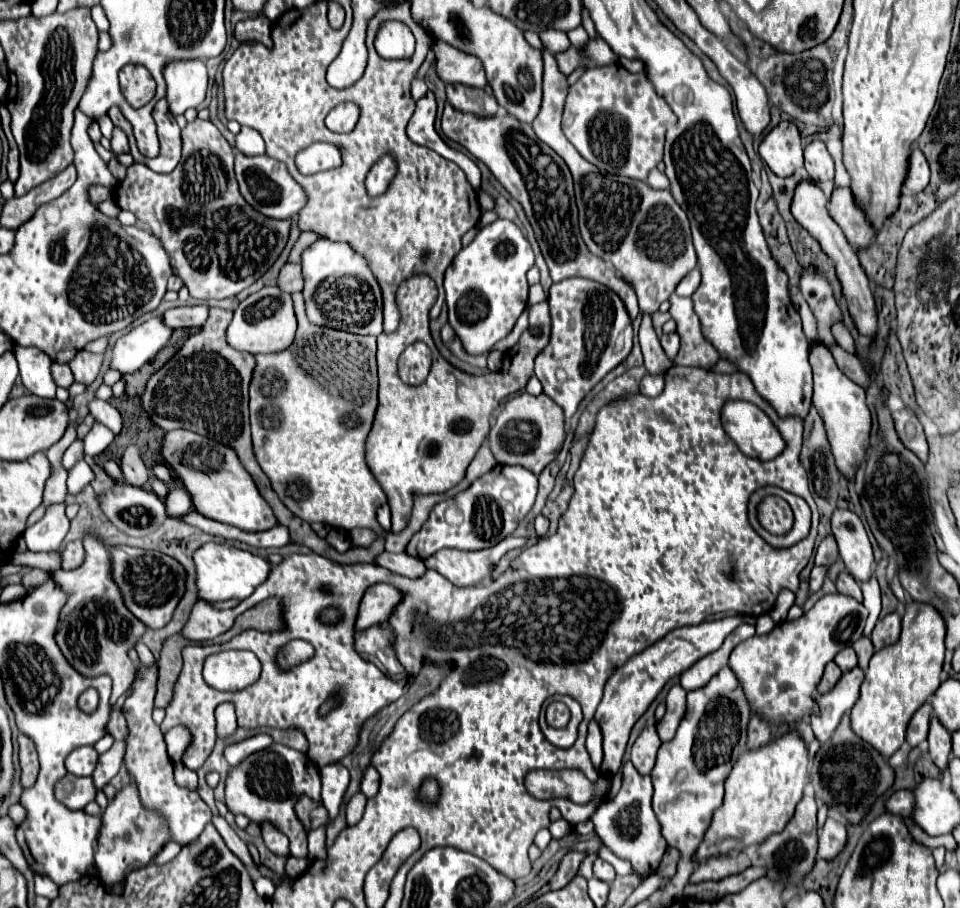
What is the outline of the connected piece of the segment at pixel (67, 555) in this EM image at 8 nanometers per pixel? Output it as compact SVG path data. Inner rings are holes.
M72 541L64 547L62 551L62 569L70 571L70 569L78 569L84 563L84 547L82 541Z

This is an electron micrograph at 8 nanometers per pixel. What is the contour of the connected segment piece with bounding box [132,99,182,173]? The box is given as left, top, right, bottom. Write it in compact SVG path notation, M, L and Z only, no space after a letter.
M160 99L154 105L153 118L158 127L158 137L160 137L160 155L156 159L144 159L142 155L132 155L132 157L136 163L148 165L156 173L170 173L180 161L180 151L182 151L180 127L174 115L170 113L166 99Z

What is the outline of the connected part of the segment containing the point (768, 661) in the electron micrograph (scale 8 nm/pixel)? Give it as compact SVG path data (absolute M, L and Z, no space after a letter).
M834 593L824 595L810 611L796 621L778 623L768 635L754 635L748 641L736 645L730 653L730 669L740 677L740 685L748 701L752 701L752 713L760 709L772 727L796 725L798 721L810 721L816 709L816 685L824 675L828 661L834 661L840 649L852 645L864 631L868 611L852 597Z

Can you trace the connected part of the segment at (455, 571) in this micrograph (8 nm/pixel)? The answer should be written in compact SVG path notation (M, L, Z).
M506 537L494 547L482 549L482 551L460 551L460 549L440 549L432 557L428 557L424 563L428 569L434 569L448 577L458 587L464 585L478 585L480 579L492 573L500 557L516 547L526 545L526 539L522 537Z

